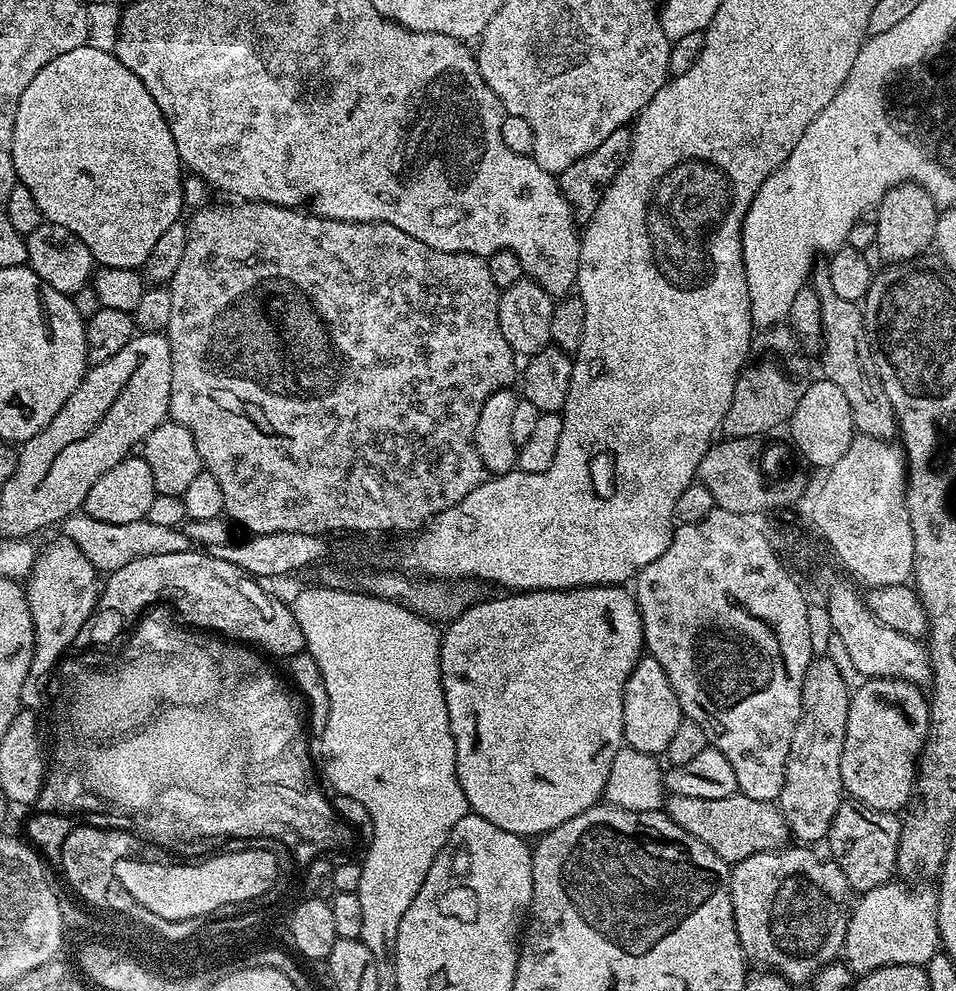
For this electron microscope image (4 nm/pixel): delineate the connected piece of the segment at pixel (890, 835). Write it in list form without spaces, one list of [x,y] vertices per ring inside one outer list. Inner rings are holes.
[[[851,798],[840,803],[834,814],[834,822],[830,822],[826,845],[830,859],[840,867],[853,893],[874,890],[874,886],[882,886],[893,879],[901,823],[899,815],[870,810],[870,806],[857,804]]]

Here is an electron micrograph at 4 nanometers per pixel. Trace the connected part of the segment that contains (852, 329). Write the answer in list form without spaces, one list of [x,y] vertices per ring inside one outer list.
[[[820,262],[813,267],[810,273],[810,284],[820,295],[820,305],[822,306],[822,330],[820,331],[822,343],[819,345],[818,353],[820,352],[820,368],[824,371],[821,372],[823,379],[834,382],[834,386],[838,386],[838,390],[842,390],[846,403],[850,406],[850,414],[854,418],[854,426],[859,435],[869,436],[875,440],[891,441],[898,432],[896,415],[894,414],[894,406],[890,406],[890,398],[886,398],[882,378],[878,374],[876,363],[872,357],[868,335],[864,329],[864,314],[861,305],[855,300],[847,300],[834,294],[834,290],[830,286],[830,270],[827,263]]]

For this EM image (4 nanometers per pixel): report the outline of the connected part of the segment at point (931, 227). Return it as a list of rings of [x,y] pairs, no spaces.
[[[903,183],[895,186],[880,200],[874,212],[876,225],[875,255],[878,254],[888,264],[900,264],[923,256],[933,247],[936,238],[936,217],[938,205],[917,184]]]

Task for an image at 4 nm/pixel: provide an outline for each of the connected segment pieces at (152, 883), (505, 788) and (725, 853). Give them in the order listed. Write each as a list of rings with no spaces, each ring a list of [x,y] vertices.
[[[246,849],[237,853],[229,850],[222,852],[221,856],[212,856],[201,864],[151,864],[139,858],[120,860],[115,869],[115,883],[121,884],[133,896],[134,902],[146,906],[150,914],[158,914],[158,918],[182,918],[191,912],[205,911],[213,904],[230,902],[243,896],[256,896],[256,892],[275,886],[278,877],[278,857],[274,852],[266,849]]]
[[[615,584],[566,590],[540,588],[537,592],[500,595],[504,596],[497,600],[481,599],[469,606],[443,629],[440,642],[440,681],[444,687],[446,710],[450,714],[450,730],[454,734],[456,777],[462,786],[462,794],[466,794],[471,815],[486,818],[486,822],[494,822],[494,826],[510,830],[510,834],[539,838],[545,832],[562,826],[562,822],[570,822],[570,818],[578,818],[578,814],[601,803],[604,787],[610,778],[610,766],[621,748],[625,747],[622,702],[626,682],[645,651],[642,618],[635,595],[627,587]]]
[[[669,795],[666,800],[668,817],[686,834],[694,834],[710,846],[718,858],[734,865],[759,852],[774,852],[789,843],[790,833],[779,807],[771,800],[746,798],[742,795],[726,798],[686,798]]]

